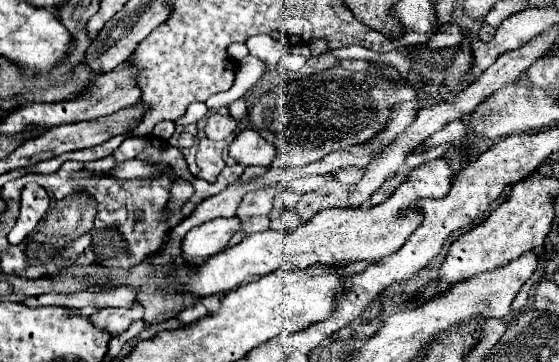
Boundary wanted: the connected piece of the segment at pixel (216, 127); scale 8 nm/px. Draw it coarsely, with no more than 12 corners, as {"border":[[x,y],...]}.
{"border":[[220,114],[208,116],[206,138],[224,140],[242,130],[238,118]]}

